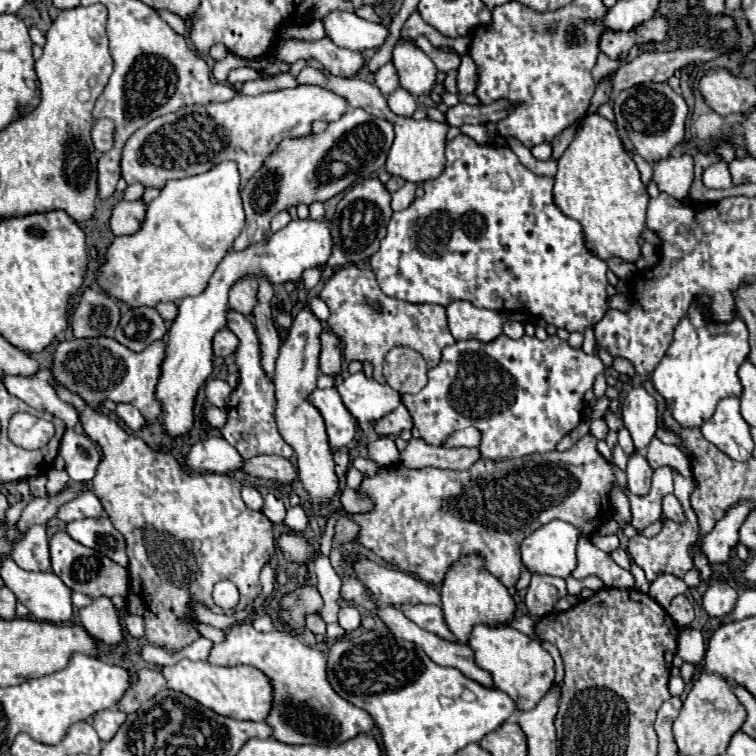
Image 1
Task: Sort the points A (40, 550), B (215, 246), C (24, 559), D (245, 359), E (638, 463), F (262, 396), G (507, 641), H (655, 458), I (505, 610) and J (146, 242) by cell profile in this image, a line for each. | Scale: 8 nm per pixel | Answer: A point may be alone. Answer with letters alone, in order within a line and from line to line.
A C
B J
D F
E
G
H
I

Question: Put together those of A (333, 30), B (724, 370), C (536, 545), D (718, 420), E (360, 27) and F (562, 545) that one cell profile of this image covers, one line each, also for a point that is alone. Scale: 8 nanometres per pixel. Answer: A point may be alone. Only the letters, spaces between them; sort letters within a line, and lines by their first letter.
A E
B
C F
D

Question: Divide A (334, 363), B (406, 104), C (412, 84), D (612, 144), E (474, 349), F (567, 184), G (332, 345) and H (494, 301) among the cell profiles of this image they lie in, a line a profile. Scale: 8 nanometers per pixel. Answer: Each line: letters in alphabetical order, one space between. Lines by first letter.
A G
B
C
D F
E
H

